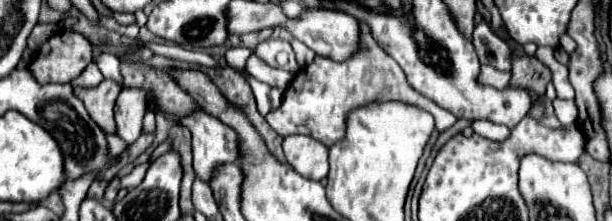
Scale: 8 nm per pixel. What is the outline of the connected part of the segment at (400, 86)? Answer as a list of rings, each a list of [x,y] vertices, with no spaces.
[[[360,21],[358,51],[342,63],[332,61],[330,57],[316,55],[316,59],[302,69],[302,75],[298,73],[298,77],[286,89],[282,107],[270,111],[266,115],[266,121],[282,137],[292,133],[304,133],[322,141],[326,147],[332,147],[336,141],[344,137],[346,115],[354,107],[360,107],[370,101],[388,101],[388,99],[400,99],[406,103],[422,105],[422,109],[430,111],[435,117],[435,126],[439,132],[450,128],[458,120],[450,111],[434,105],[434,101],[422,97],[408,85],[404,71],[398,67],[398,63],[374,41],[370,25]]]

